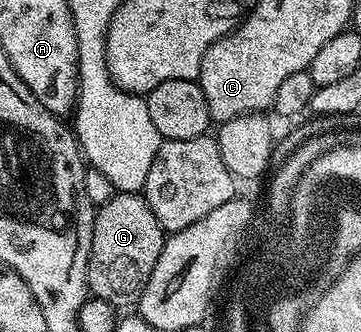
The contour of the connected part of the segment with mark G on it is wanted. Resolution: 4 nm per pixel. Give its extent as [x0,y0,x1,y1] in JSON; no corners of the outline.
[88,192,165,310]

